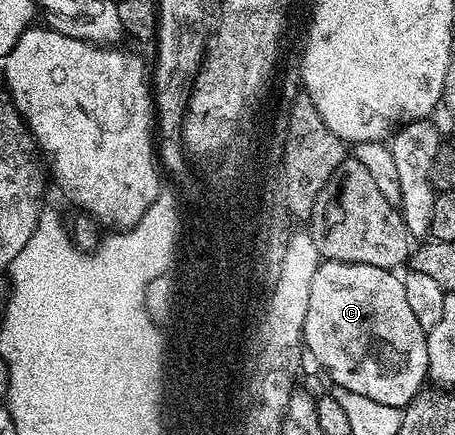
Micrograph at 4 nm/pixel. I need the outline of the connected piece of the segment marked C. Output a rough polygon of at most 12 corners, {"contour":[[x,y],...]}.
{"contour":[[320,261],[303,341],[335,386],[406,408],[429,378],[402,277]]}

